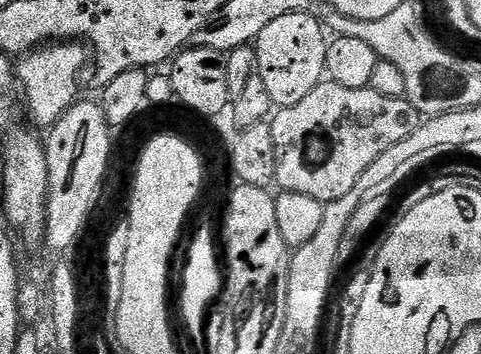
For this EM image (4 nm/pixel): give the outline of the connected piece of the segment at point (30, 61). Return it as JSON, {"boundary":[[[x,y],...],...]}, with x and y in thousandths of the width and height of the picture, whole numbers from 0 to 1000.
{"boundary":[[[110,119],[58,150],[33,184],[42,246],[56,274],[58,325],[62,316],[71,345],[87,350],[87,364],[108,362],[141,305],[162,291],[160,234],[177,203],[177,178],[183,169],[187,178],[189,158],[175,121]]]}

